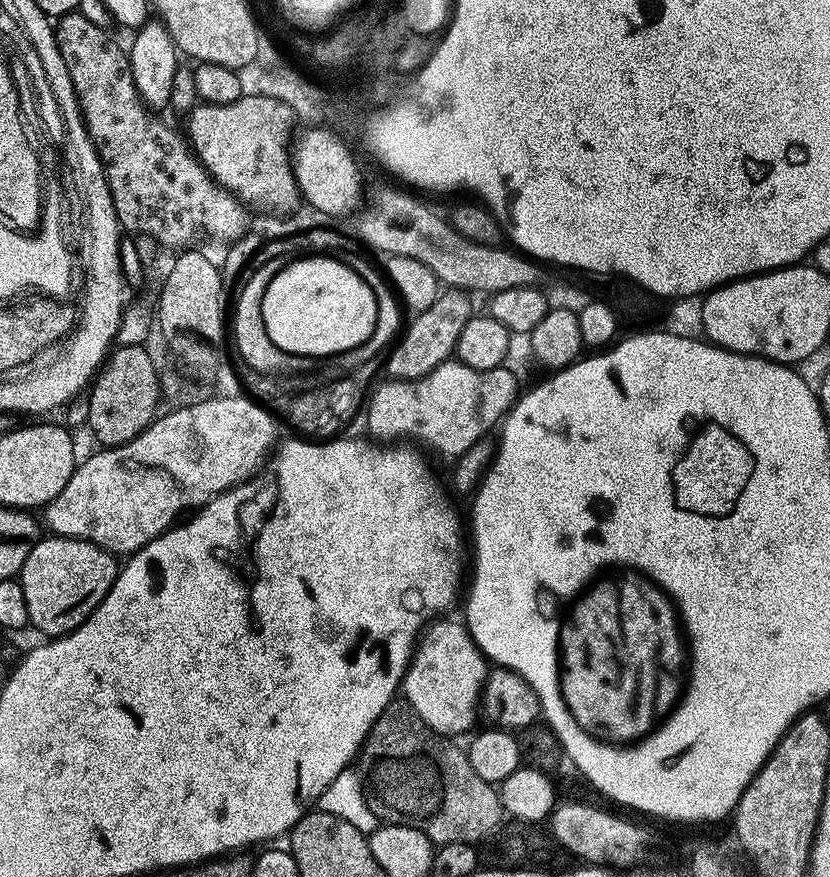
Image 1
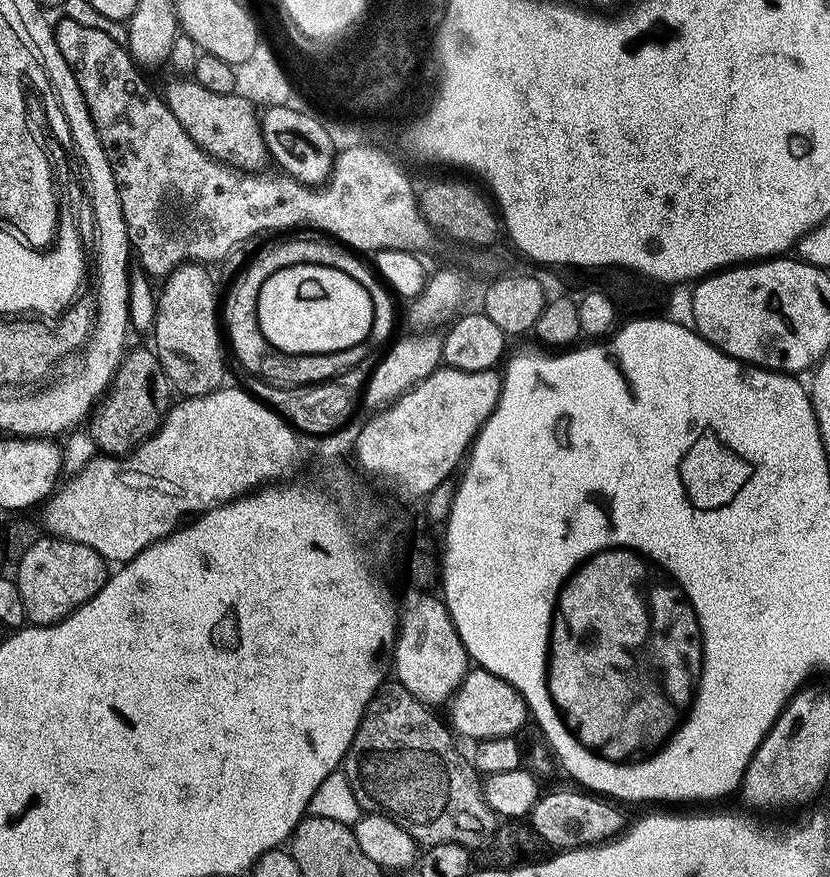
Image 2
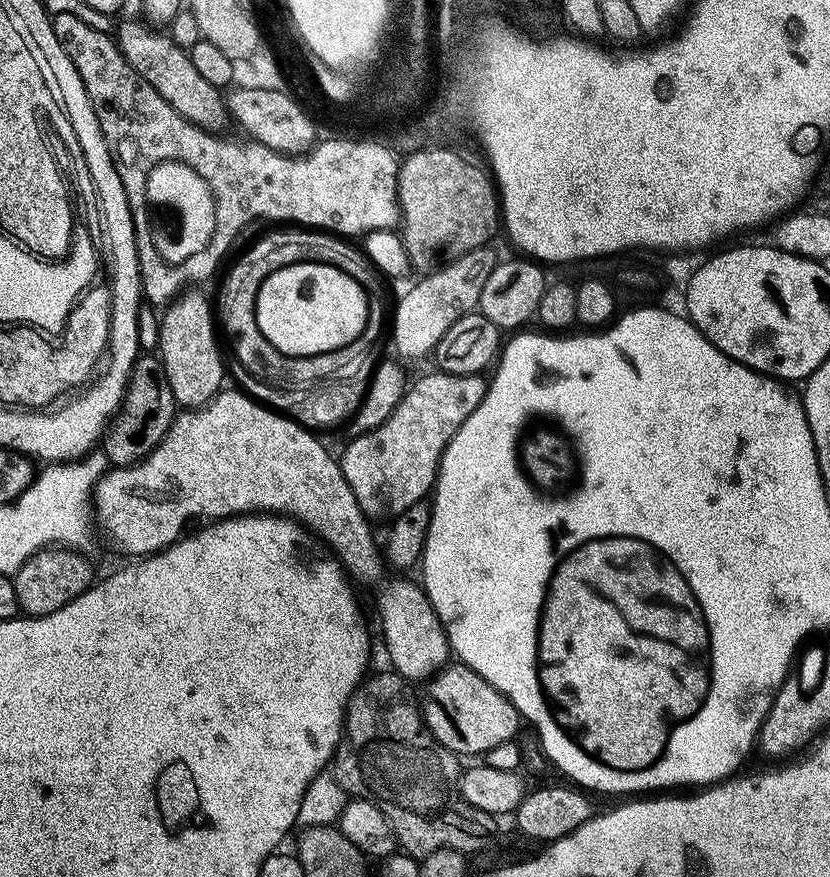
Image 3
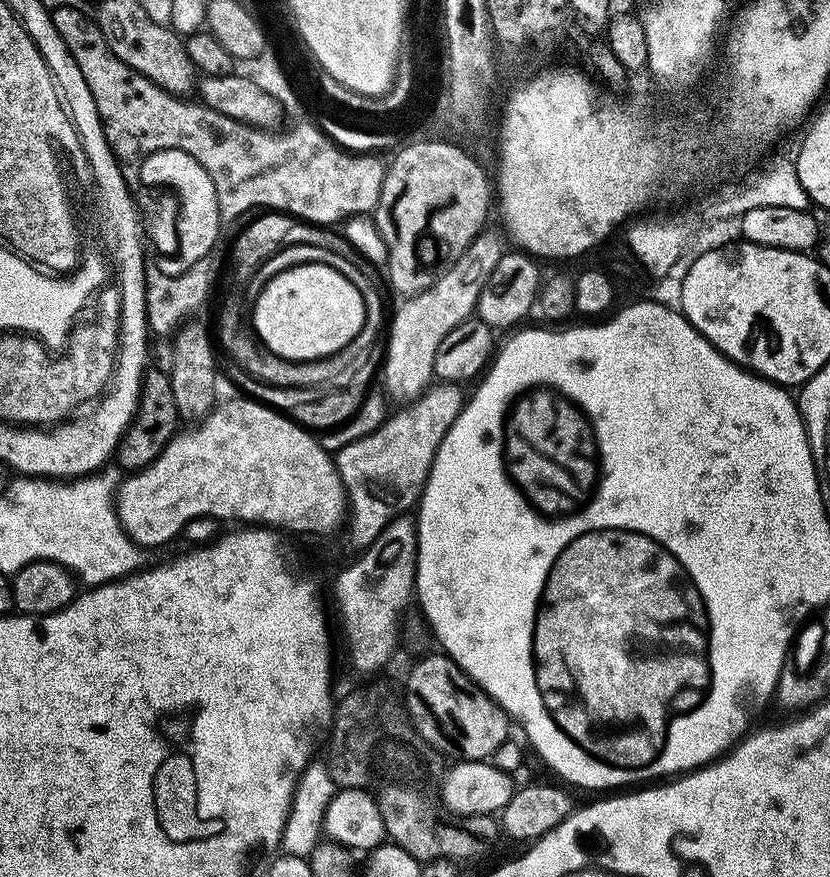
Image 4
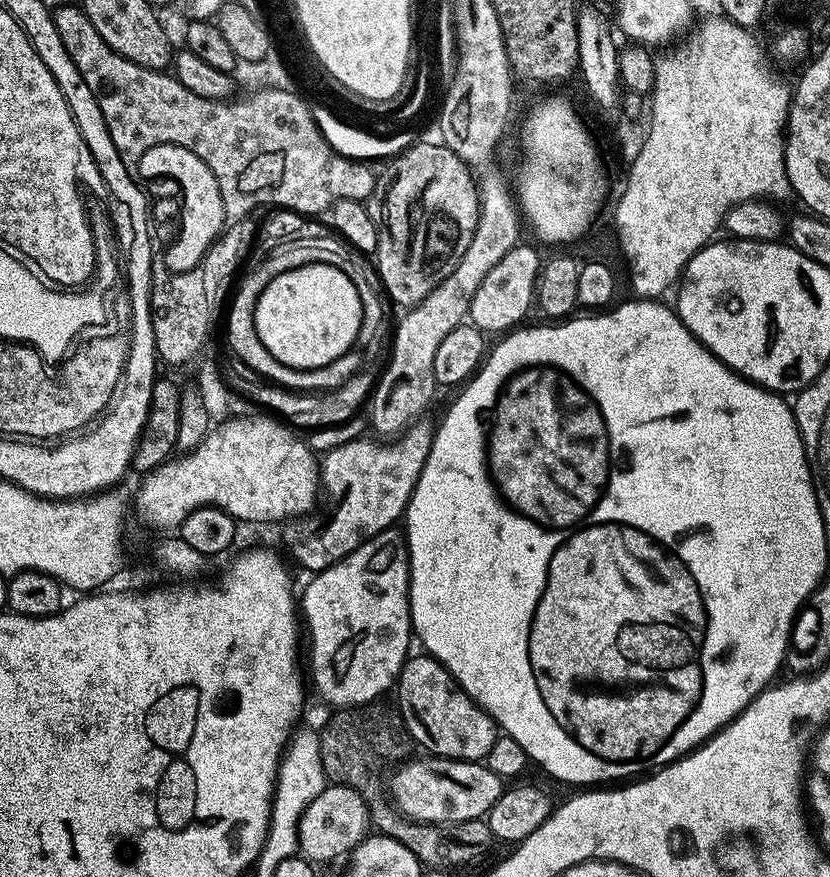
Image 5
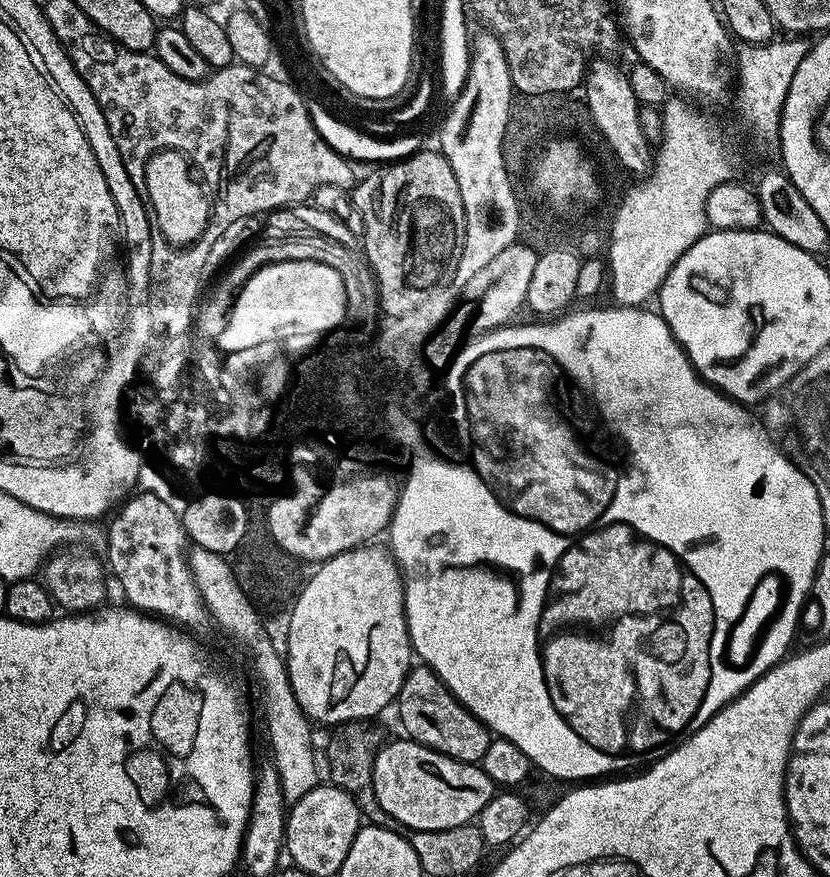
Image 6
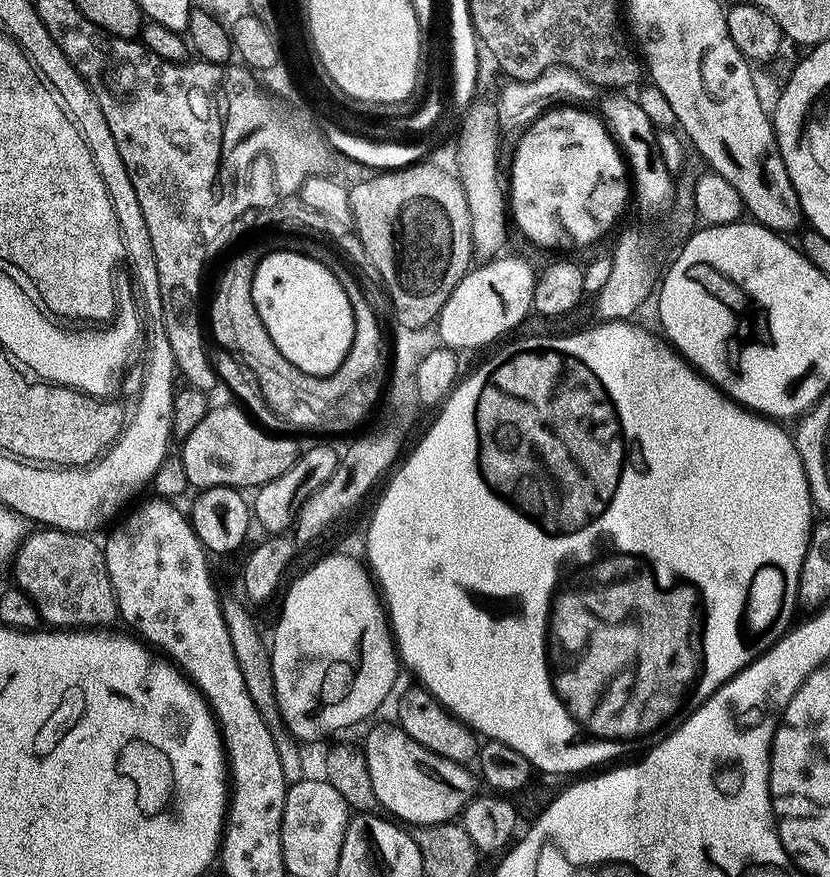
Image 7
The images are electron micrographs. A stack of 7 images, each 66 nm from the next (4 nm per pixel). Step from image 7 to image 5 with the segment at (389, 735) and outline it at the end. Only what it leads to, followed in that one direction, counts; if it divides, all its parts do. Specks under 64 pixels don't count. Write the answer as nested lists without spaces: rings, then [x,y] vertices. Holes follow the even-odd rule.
[[[424,758],[428,760],[412,760],[409,764],[401,763],[392,776],[388,788],[392,791],[391,803],[401,816],[422,824],[437,826],[459,826],[468,820],[479,820],[487,817],[489,810],[496,805],[502,791],[502,781],[491,770],[480,762],[471,760],[446,760],[443,758]]]

